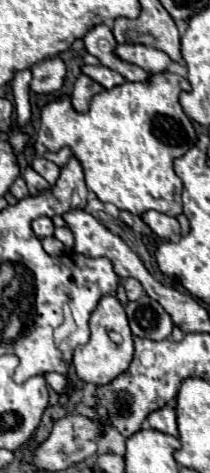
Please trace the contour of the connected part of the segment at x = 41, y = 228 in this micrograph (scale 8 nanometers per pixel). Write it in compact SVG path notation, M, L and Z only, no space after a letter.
M39 217L39 219L35 219L35 221L31 223L31 227L33 227L33 233L35 233L39 239L51 237L51 235L53 235L53 229L55 229L49 217Z

